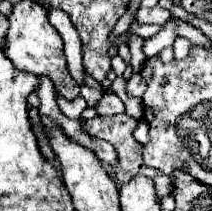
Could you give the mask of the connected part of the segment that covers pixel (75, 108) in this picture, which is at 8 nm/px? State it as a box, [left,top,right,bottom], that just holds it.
[56,97,86,119]

